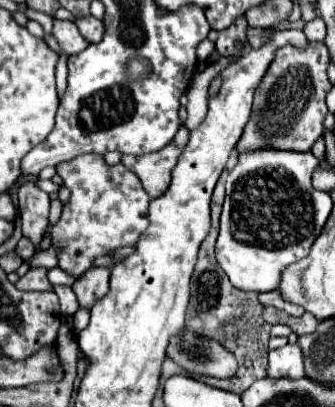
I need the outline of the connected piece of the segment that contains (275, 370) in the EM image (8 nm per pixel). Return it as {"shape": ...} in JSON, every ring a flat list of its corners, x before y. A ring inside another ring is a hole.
{"shape":[[287,344,283,348,271,350,267,374,271,378,281,378,281,376,301,378,305,374,303,372,303,352,301,352,301,348,297,344]]}

